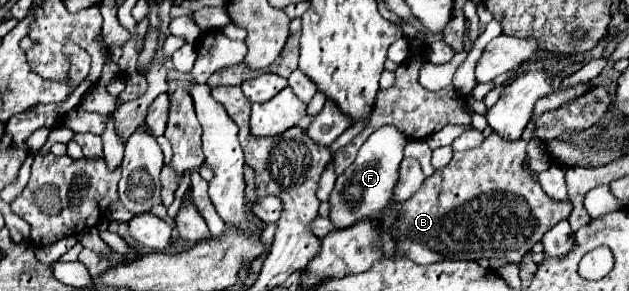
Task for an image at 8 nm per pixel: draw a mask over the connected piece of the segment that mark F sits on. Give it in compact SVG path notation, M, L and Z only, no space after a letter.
M392 125L380 127L360 147L356 161L336 179L336 187L330 195L330 205L332 205L330 219L336 225L336 229L350 227L352 223L356 223L362 217L374 217L374 219L382 221L386 257L390 257L394 253L394 243L386 235L386 229L396 219L396 213L390 211L390 199L392 199L392 189L398 179L398 165L404 159L404 155L402 155L404 147L406 147L406 137L396 127L392 127Z

